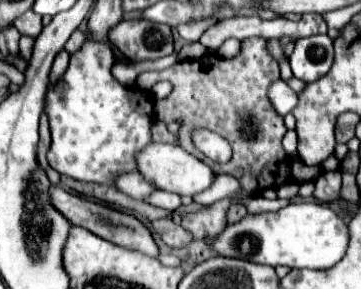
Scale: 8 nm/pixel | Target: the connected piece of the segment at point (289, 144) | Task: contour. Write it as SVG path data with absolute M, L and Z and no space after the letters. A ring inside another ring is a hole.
M287 131L285 137L283 137L283 149L289 157L295 157L297 155L297 135L295 131Z

